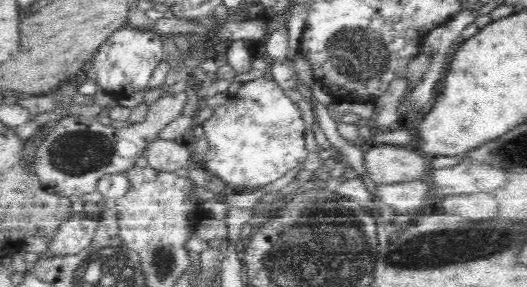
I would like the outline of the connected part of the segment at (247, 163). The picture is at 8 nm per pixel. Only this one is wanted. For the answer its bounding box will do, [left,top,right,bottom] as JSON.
[202,76,310,188]

